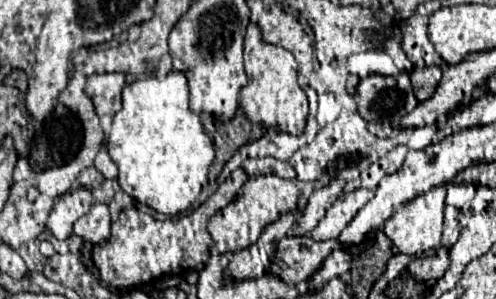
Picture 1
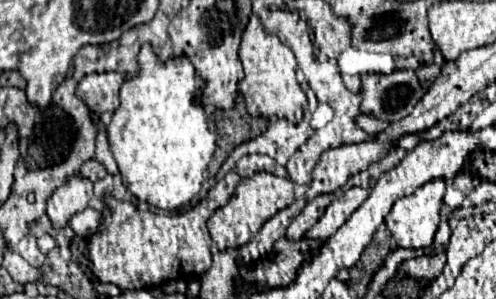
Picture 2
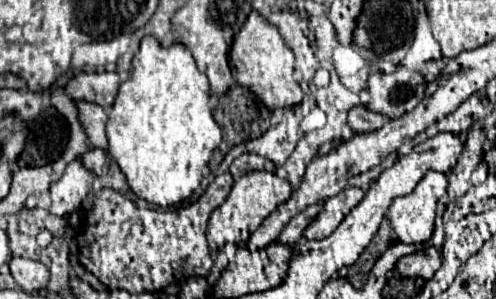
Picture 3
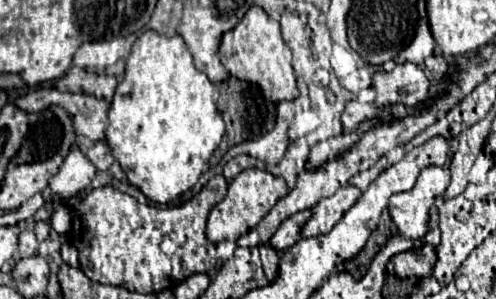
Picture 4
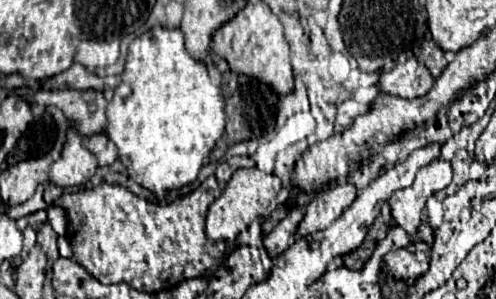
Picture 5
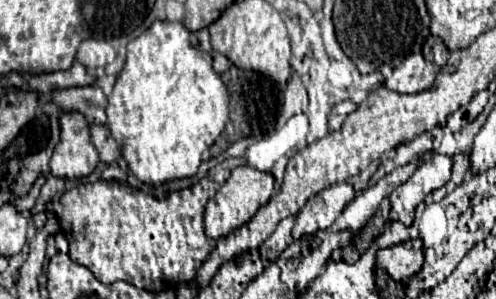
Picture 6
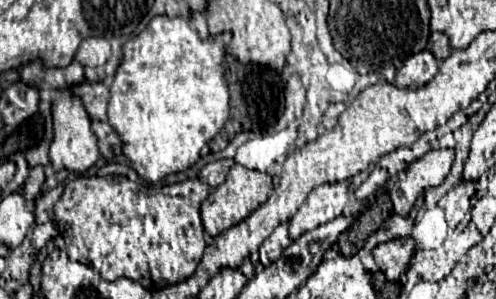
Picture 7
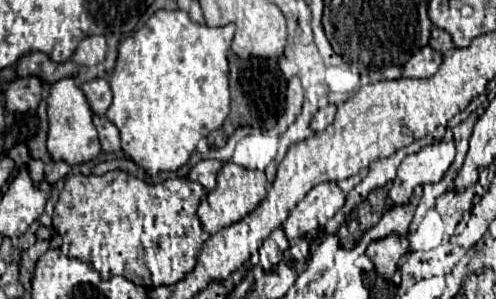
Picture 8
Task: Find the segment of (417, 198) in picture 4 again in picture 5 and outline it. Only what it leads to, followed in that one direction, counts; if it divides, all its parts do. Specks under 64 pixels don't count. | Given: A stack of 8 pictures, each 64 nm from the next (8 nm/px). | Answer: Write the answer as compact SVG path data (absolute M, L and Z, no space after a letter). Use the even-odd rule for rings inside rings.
M434 160L428 166L420 168L416 180L410 188L398 190L390 196L388 204L392 208L394 222L404 228L410 236L416 236L418 226L422 224L422 212L426 200L436 192L448 188L452 182L452 168L446 160Z

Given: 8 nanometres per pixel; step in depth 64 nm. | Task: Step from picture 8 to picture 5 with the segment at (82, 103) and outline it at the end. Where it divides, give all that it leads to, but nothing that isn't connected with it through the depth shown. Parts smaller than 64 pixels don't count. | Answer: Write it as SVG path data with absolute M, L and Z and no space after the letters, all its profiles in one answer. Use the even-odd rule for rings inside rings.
M70 128L62 156L50 168L50 182L60 188L82 186L96 174L96 168L96 158L86 148L82 148L80 136L74 128Z

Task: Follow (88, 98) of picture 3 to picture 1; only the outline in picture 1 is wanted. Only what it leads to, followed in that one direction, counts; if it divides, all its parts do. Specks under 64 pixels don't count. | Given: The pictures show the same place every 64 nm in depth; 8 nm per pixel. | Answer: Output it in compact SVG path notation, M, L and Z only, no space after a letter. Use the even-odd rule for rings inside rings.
M94 74L88 78L86 94L92 98L96 114L116 114L122 108L122 88L126 86L126 74Z

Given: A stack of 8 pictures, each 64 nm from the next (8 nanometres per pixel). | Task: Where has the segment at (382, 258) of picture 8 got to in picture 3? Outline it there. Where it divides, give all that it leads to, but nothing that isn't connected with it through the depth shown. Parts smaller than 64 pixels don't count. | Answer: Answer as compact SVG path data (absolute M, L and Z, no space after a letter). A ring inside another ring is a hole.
M430 246L430 248L422 250L422 252L416 252L416 254L400 258L396 268L406 278L424 278L424 280L430 280L438 272L440 260L442 260L440 250Z

